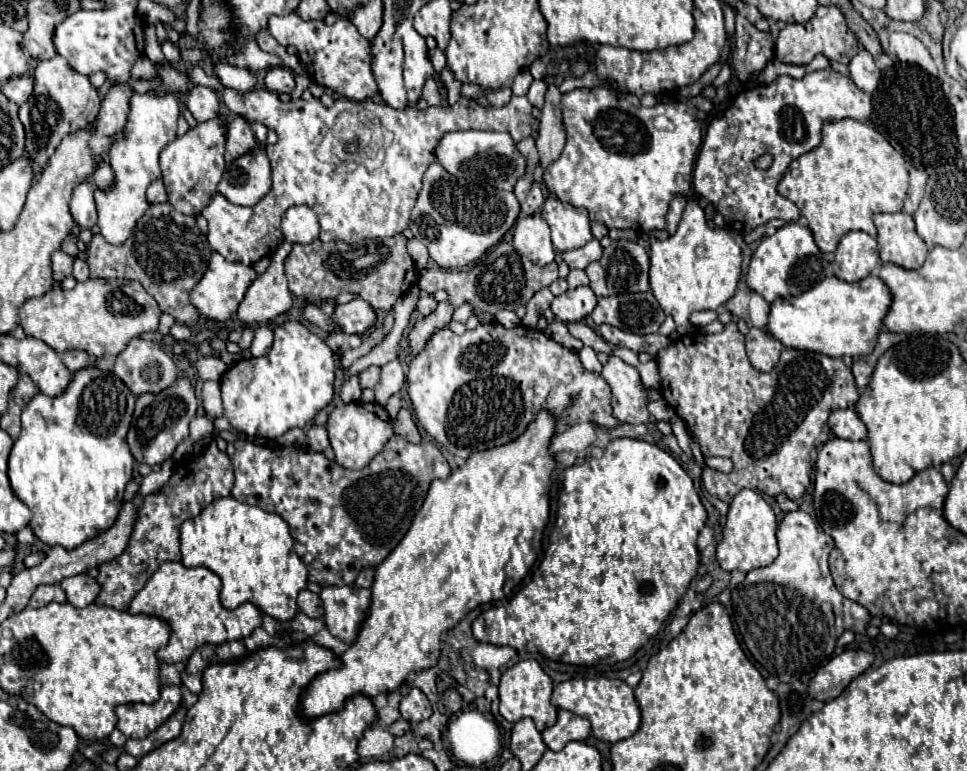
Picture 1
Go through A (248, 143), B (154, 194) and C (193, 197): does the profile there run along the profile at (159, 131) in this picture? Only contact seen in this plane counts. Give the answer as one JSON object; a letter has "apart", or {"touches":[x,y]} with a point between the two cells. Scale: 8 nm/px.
{"A":"apart","B":{"touches":[148,187]},"C":{"touches":[160,154]}}

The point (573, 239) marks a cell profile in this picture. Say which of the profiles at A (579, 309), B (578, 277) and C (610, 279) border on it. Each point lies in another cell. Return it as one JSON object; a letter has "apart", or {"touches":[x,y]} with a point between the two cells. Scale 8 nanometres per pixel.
{"A":"apart","B":"apart","C":"apart"}

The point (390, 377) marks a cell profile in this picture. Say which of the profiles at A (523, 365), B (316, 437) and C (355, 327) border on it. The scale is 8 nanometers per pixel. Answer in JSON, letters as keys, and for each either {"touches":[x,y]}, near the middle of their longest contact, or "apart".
{"A":{"touches":[405,377]},"B":"apart","C":"apart"}

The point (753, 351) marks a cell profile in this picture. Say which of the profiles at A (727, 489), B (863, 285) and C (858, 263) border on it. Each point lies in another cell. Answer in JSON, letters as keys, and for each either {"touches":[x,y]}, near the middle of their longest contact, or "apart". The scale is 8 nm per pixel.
{"A":{"touches":[752,364]},"B":{"touches":[775,337]},"C":"apart"}

